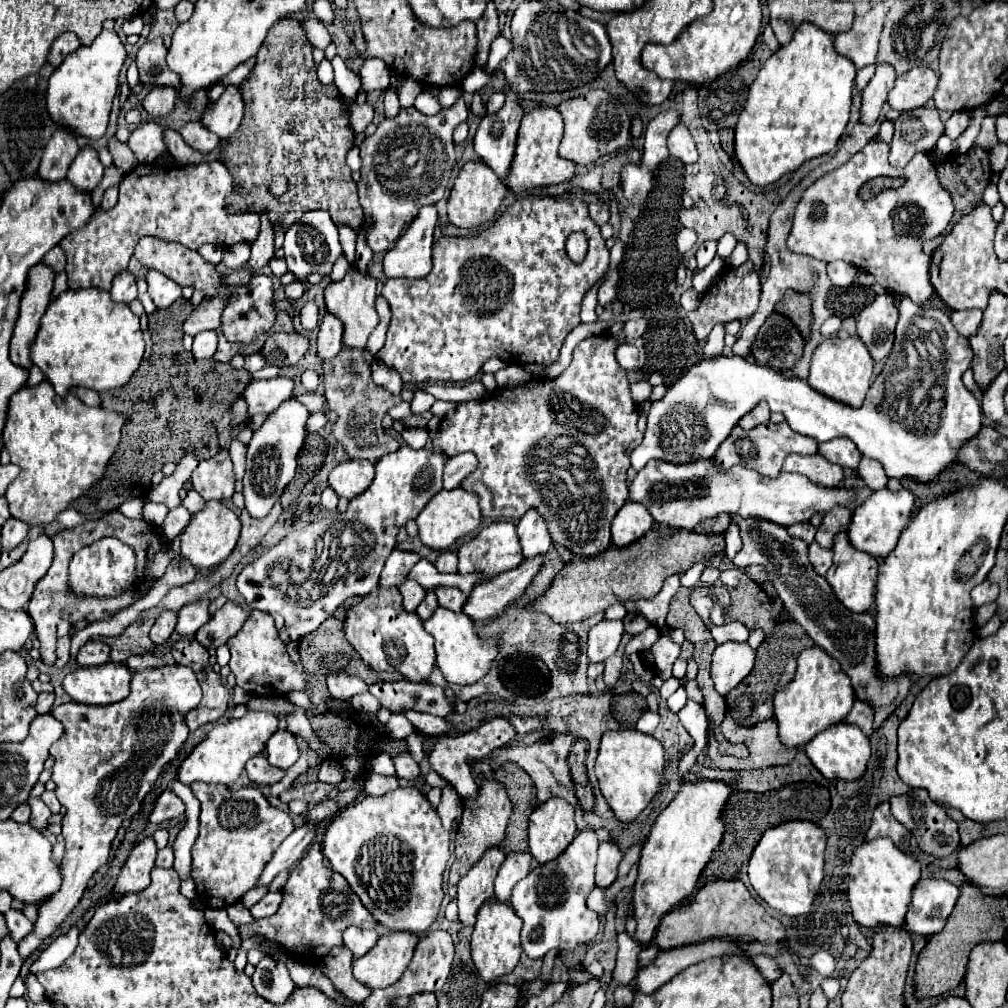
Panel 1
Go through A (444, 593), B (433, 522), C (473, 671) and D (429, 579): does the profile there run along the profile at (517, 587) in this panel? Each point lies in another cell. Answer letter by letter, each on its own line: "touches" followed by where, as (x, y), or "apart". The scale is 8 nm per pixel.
A: touches (464, 604)
B: apart
C: touches (468, 616)
D: touches (474, 587)

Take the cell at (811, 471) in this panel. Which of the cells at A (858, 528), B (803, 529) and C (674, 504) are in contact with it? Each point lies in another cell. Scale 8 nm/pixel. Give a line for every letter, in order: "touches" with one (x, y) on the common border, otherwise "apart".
A: apart
B: apart
C: touches (810, 479)

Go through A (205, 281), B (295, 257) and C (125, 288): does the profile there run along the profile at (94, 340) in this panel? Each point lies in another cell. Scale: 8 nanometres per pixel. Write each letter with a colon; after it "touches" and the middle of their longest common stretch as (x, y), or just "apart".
A: apart
B: apart
C: touches (116, 301)

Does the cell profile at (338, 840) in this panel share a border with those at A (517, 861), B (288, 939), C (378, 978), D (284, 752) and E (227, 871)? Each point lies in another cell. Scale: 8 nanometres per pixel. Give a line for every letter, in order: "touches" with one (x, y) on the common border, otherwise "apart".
A: apart
B: touches (349, 885)
C: touches (403, 930)
D: apart
E: apart

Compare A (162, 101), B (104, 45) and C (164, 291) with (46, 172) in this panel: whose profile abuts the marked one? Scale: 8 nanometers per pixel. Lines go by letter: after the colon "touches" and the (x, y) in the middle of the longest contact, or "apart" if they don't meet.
A: apart
B: touches (68, 130)
C: apart

